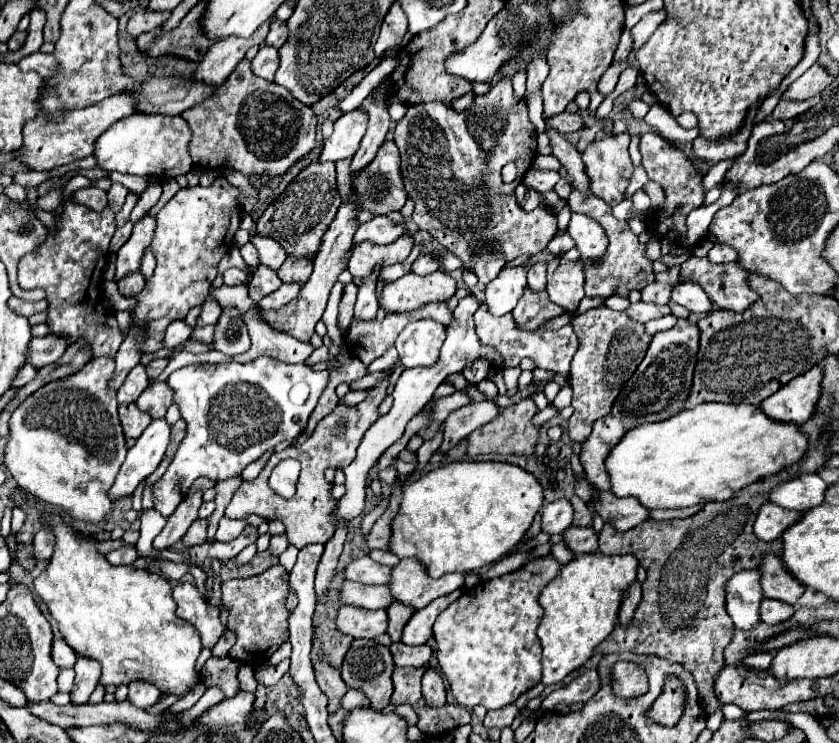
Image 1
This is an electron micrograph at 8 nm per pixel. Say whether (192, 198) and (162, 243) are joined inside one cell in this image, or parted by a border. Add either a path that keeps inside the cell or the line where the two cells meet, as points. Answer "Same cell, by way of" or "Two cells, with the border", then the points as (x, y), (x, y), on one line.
Same cell, by way of (184, 222)

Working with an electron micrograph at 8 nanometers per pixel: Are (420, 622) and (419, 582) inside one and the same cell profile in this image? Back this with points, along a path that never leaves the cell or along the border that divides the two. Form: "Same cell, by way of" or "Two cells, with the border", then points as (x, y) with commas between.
Two cells, with the border (414, 610), (421, 610), (435, 599), (448, 595), (457, 589), (463, 589)

